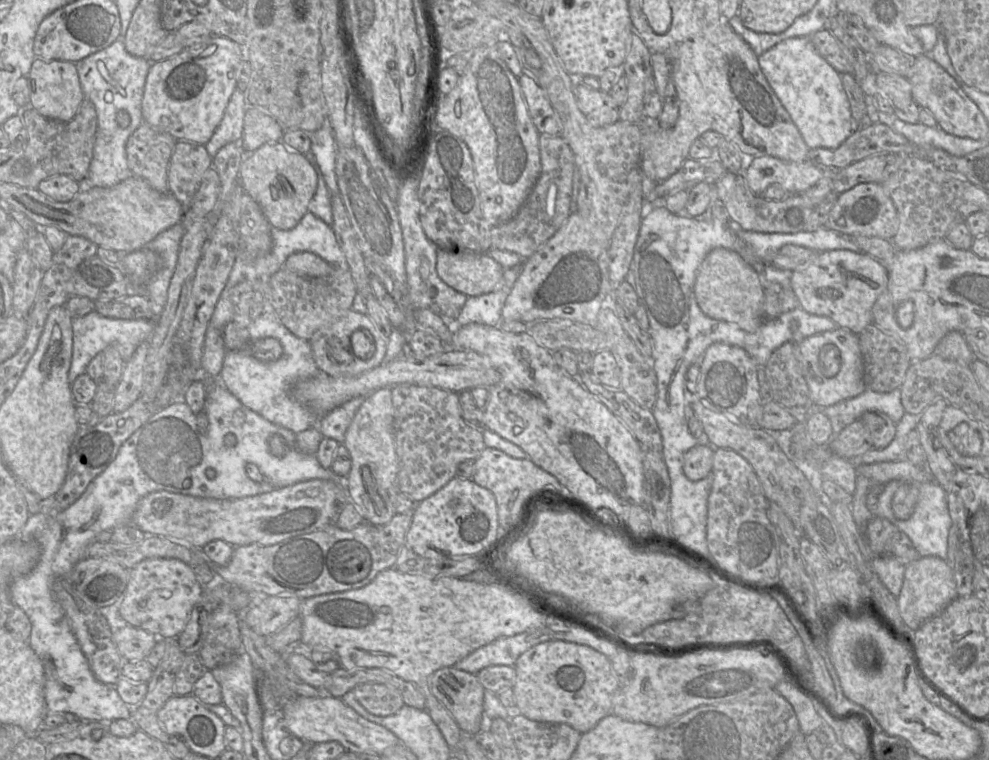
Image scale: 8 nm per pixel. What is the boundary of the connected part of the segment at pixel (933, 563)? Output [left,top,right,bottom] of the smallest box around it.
[897,557,958,632]

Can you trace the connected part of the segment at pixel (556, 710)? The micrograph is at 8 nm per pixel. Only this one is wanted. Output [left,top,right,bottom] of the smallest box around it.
[512,642,620,734]

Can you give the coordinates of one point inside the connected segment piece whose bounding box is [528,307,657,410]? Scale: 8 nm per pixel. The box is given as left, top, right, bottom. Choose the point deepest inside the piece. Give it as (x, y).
(638, 380)

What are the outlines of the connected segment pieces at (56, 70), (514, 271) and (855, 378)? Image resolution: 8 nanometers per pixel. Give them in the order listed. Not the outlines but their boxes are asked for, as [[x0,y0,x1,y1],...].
[[26,57,85,122],[456,265,521,327],[797,328,867,408]]

